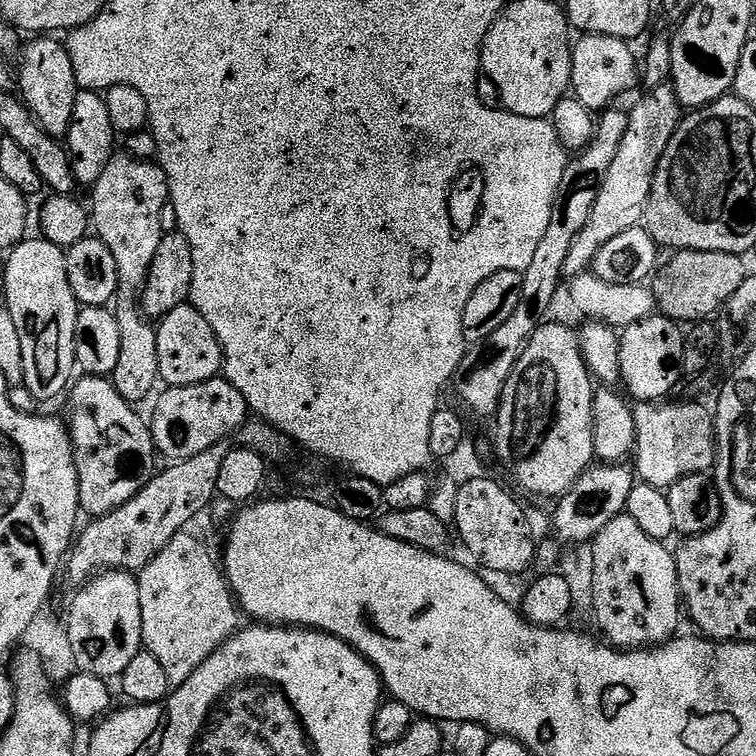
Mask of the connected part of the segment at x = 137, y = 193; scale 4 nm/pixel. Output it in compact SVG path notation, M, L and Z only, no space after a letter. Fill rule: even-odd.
M114 154L102 176L91 185L90 192L90 220L95 235L110 246L110 254L114 254L114 262L118 262L114 311L118 334L122 334L122 350L118 350L118 366L114 366L110 379L122 398L137 402L146 399L160 380L157 325L144 311L141 300L144 287L152 275L154 254L158 254L158 246L166 235L162 208L170 201L168 175L159 163L152 161L151 164L136 156Z

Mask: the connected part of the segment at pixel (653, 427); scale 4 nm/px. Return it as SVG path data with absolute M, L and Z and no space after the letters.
M640 402L632 409L636 423L634 472L643 483L669 489L682 478L708 472L716 463L714 416L700 404Z

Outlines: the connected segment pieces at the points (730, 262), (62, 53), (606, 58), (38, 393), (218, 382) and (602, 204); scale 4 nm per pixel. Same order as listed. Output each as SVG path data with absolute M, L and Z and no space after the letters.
M677 251L674 260L654 276L654 300L659 311L677 322L704 322L715 317L748 277L750 268L744 262L744 256L725 252Z
M40 34L23 45L18 64L19 95L36 117L37 123L55 138L68 135L71 119L74 118L75 96L78 91L74 62L70 62L67 43L52 34Z
M581 35L572 49L572 88L575 99L593 110L603 110L623 92L638 84L638 56L632 53L633 45L613 36Z
M25 238L6 256L6 306L14 326L18 326L18 339L22 342L23 384L39 402L63 397L69 391L78 372L74 350L74 330L82 305L70 290L66 278L65 249L54 242Z
M223 378L207 380L201 384L182 384L169 387L168 392L160 396L156 404L156 413L150 416L152 437L156 443L156 451L161 457L169 456L169 461L185 460L194 454L202 454L202 450L210 450L210 446L227 441L228 435L235 433L249 419L250 409L246 398L234 385Z
M671 86L653 88L643 94L645 96L636 105L631 105L626 138L622 138L614 166L610 166L610 174L606 174L606 182L598 194L598 202L594 204L594 214L590 216L590 222L586 222L582 234L574 240L574 246L570 246L564 267L565 277L581 276L589 271L606 242L637 227L645 219L656 171L662 154L666 154L666 146L670 146L670 138L674 138L676 127L680 125L682 105L676 89Z

